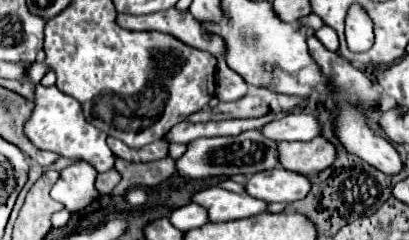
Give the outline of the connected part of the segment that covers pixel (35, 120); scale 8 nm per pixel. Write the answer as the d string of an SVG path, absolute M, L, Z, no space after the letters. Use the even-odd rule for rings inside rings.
M38 86L34 104L36 108L24 128L24 134L32 140L36 148L60 152L64 158L72 158L72 160L88 160L94 164L98 172L104 172L114 166L116 156L106 144L106 134L84 118L82 106L72 96L60 92L58 88Z

